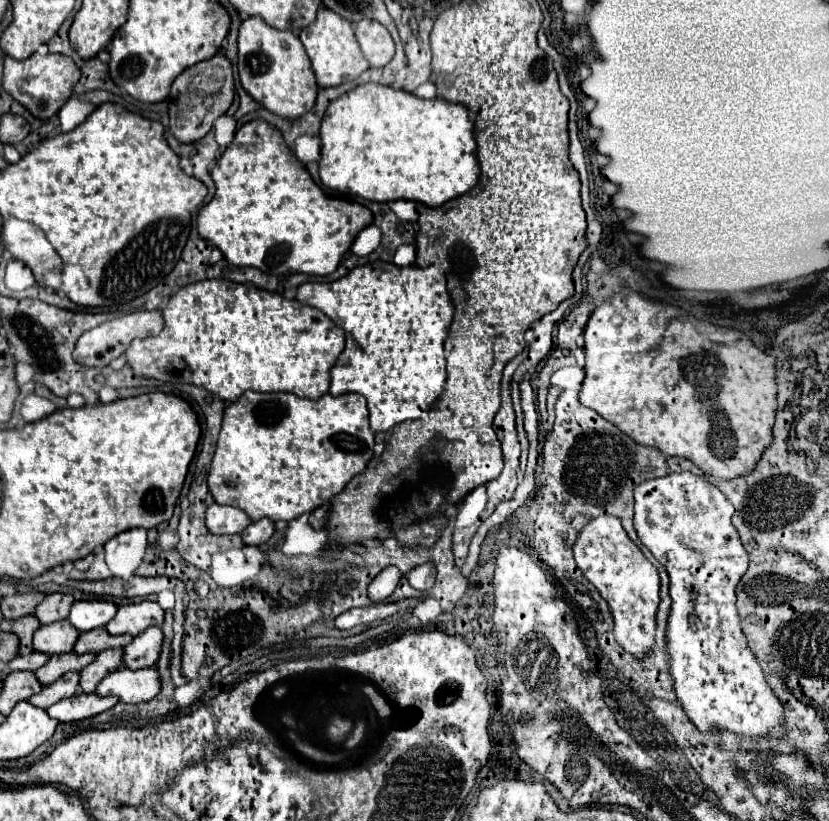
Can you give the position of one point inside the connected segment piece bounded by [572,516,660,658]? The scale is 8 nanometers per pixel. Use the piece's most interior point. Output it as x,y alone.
607,557

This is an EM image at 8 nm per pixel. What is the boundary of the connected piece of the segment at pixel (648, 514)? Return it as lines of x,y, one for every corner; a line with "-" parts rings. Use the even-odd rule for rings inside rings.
674,472
674,474
668,474
664,478
644,480
640,486
636,486
636,492
634,492
634,528
636,528
636,534
638,534
640,542
656,556
656,560
666,566
668,576
670,576
672,606
670,606
668,626
666,626
666,654
670,658
668,660
668,666
670,666
668,672
670,672
670,678
674,682
676,698
682,704
686,716
690,718
690,722
702,734
712,734
712,732
718,730
718,732
734,732
738,738
750,738
750,736
756,736
756,738
784,738
788,734
788,730
786,730
786,714
784,714
782,702
776,698
774,690
768,686
766,674
762,672
754,652
748,648
748,640
746,640
746,636
742,632
740,616
738,616
738,610
736,610
736,594
734,594
734,590
736,590
740,578
746,574
750,560
748,560
748,552
744,550
744,546
740,542
738,530
732,526
732,514
734,514
734,508
726,500
726,496
712,482
708,482
702,476
696,476
692,472

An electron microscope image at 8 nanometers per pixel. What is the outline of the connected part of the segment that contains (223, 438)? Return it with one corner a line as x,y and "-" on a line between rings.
244,392
244,396
240,396
238,402
232,402
224,412
216,452
208,472
208,488
216,504
242,508
252,522
260,518
288,522
320,508
340,494
354,476
366,470
374,454
372,448
374,434
368,426
366,400
360,394
324,394
320,400
308,400
290,392

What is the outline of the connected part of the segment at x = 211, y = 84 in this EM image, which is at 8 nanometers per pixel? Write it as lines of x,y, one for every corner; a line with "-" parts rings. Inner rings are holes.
216,54
210,60
198,62
184,70
172,84
170,90
170,132
184,144
198,142
204,138
214,122
226,114
234,100
234,74
232,74
232,64
226,56

